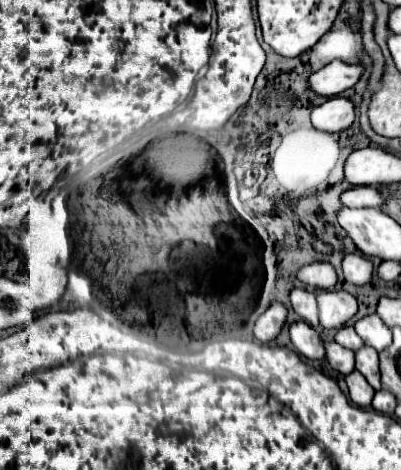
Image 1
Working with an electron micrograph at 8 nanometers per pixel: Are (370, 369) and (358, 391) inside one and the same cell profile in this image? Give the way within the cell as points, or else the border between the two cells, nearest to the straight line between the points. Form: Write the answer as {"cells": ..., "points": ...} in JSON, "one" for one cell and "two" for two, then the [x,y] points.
{"cells":"two","points":[[355,369],[357,369],[365,377],[365,380],[367,380],[367,382],[369,382],[369,384],[376,391]]}

